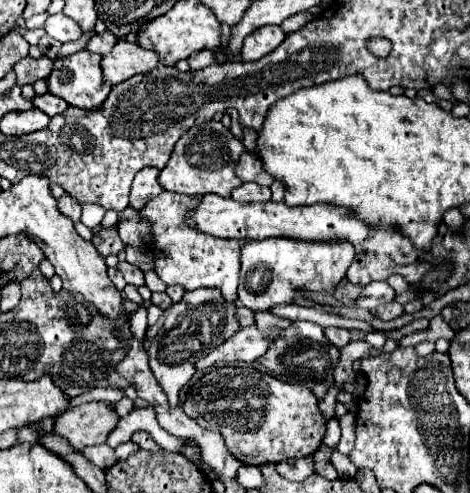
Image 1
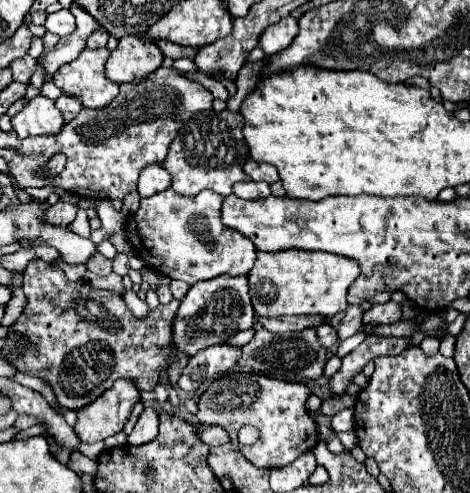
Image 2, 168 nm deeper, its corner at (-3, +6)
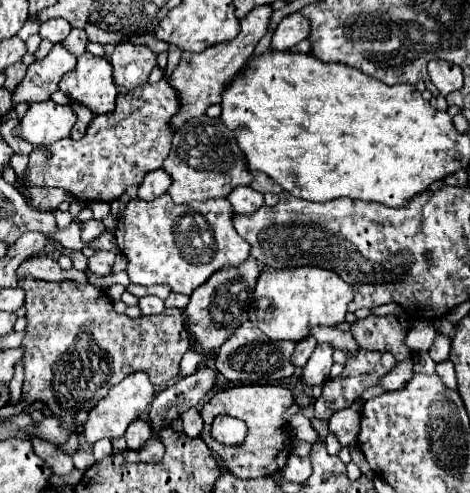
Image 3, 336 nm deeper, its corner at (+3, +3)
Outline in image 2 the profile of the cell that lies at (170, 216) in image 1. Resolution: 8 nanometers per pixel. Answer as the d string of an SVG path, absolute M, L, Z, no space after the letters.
M166 188L150 198L140 200L136 214L128 218L126 236L144 258L146 266L156 268L172 280L184 280L188 286L222 274L248 276L254 266L254 246L244 234L228 230L220 222L220 202L224 198L212 190L198 196L182 196Z

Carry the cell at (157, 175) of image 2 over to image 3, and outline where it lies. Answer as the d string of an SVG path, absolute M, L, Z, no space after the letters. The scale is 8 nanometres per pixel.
M158 169L144 177L144 181L138 187L138 197L142 201L154 201L162 193L166 193L170 189L170 185L172 185L172 177L164 169Z

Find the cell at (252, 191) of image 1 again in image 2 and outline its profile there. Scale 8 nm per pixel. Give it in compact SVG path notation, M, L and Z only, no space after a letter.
M254 180L236 182L234 184L234 194L244 198L244 200L258 200L258 198L270 196L270 186L264 184L264 182L254 182Z

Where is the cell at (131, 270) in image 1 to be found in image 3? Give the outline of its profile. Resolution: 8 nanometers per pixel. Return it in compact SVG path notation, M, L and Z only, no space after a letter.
M96 251L92 257L88 257L88 269L96 275L110 275L112 265L114 265L112 251Z

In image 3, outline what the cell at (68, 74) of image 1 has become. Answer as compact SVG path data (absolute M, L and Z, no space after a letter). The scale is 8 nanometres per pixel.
M90 53L78 57L76 69L60 81L60 91L96 115L112 113L116 107L118 89L112 79L112 65L104 57Z

